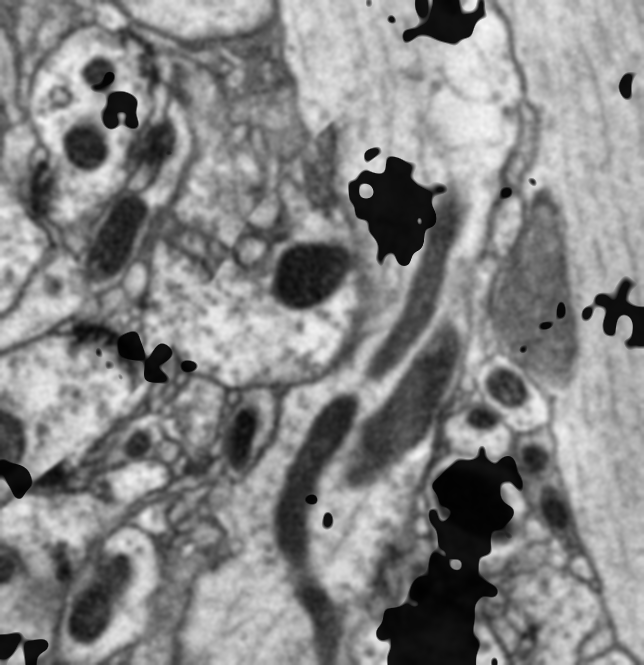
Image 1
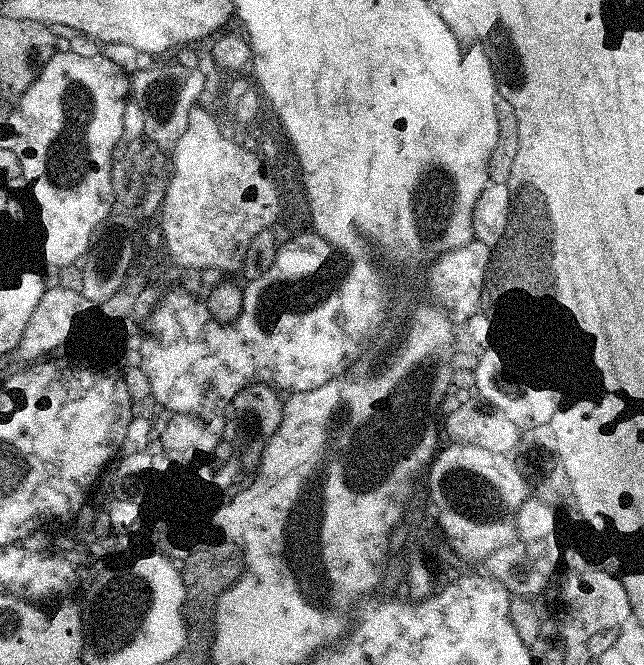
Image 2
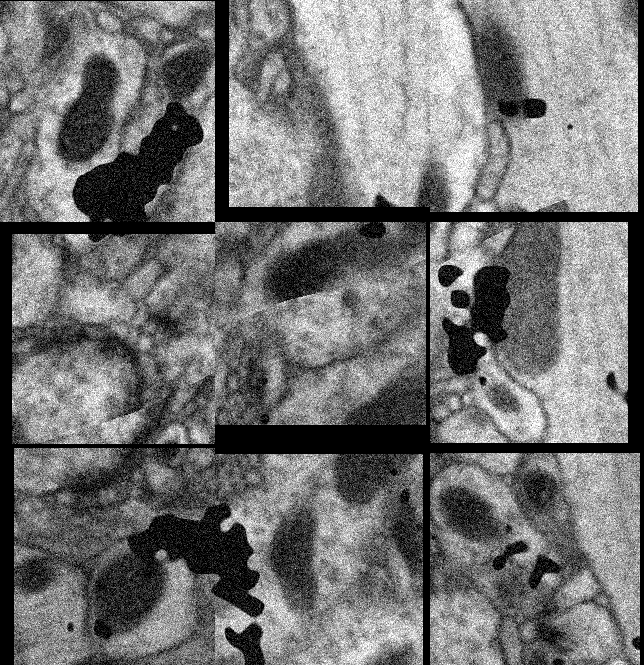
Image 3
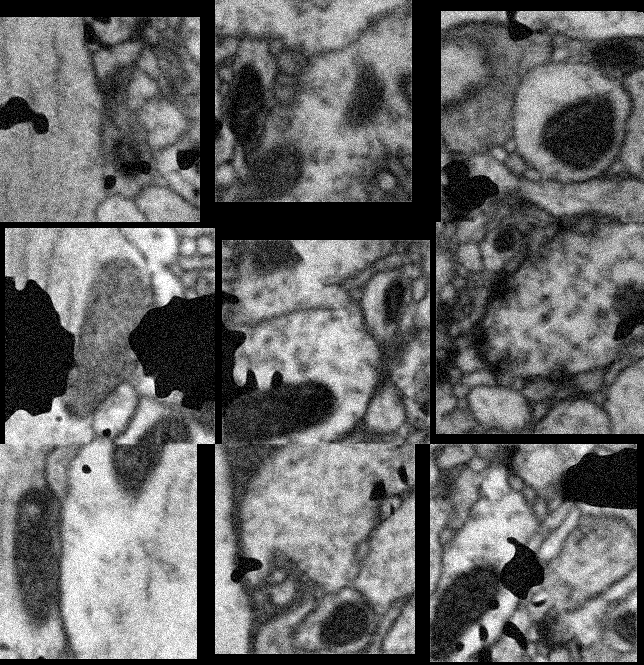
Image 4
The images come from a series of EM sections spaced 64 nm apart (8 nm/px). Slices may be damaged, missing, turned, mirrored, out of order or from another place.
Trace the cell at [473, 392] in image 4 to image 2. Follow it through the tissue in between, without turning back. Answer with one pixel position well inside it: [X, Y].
[63, 317]

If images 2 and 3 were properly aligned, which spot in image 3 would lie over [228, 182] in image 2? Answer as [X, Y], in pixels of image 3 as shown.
[255, 149]

